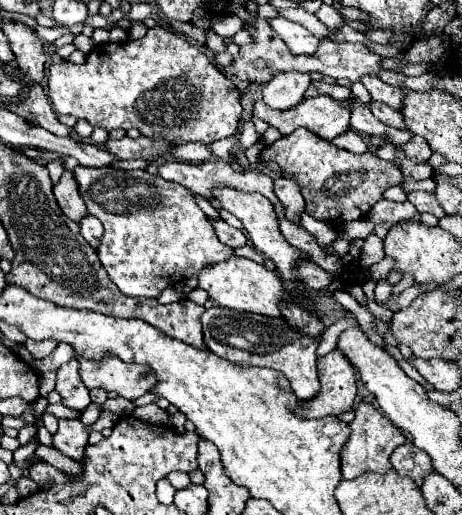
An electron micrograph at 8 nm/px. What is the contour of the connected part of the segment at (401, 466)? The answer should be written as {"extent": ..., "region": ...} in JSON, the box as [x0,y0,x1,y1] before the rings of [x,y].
{"extent":[391,443,435,489],"region":[[[405,443],[405,445],[397,447],[395,453],[391,455],[391,463],[399,475],[413,479],[413,483],[419,489],[423,485],[423,479],[435,471],[431,467],[431,459],[425,455],[425,451],[419,451],[413,443]]]}

